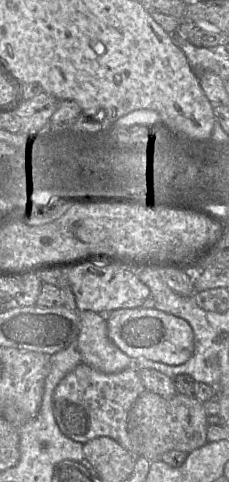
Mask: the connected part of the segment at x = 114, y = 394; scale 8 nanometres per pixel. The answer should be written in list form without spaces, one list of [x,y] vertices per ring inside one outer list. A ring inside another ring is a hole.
[[[81,362],[55,388],[52,396],[53,415],[62,434],[75,442],[84,445],[94,438],[106,436],[137,456],[128,433],[128,415],[145,390],[135,368],[106,374]]]

